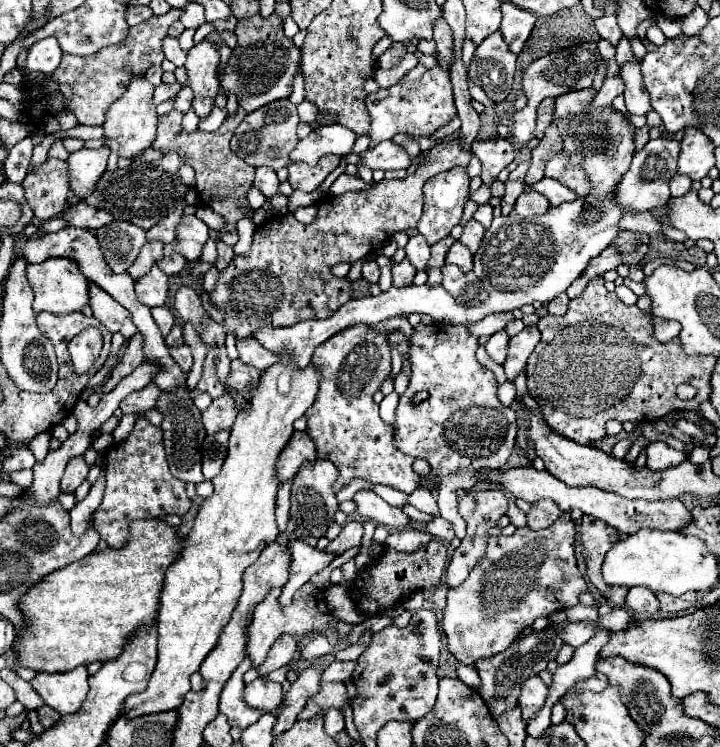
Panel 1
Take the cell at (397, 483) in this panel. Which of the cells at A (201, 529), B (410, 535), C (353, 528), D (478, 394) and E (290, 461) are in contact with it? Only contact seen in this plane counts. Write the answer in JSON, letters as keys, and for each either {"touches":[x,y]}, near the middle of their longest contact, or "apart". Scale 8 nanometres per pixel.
{"A":{"touches":[318,386]},"B":"apart","C":"apart","D":{"touches":[398,448]},"E":{"touches":[314,443]}}

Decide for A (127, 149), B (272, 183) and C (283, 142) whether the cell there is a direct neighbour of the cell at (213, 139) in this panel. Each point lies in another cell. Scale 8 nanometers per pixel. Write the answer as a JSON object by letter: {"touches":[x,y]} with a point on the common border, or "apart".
{"A":{"touches":[155,132]},"B":{"touches":[253,176]},"C":{"touches":[234,151]}}

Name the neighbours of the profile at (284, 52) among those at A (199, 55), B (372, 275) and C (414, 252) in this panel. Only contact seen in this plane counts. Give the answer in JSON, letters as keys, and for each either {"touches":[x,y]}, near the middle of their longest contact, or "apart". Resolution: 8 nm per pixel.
{"A":{"touches":[219,81]},"B":"apart","C":"apart"}

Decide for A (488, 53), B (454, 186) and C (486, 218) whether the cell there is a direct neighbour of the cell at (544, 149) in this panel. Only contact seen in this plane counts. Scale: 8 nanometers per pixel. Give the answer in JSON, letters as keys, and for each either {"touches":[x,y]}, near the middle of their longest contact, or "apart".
{"A":"apart","B":"apart","C":"apart"}

